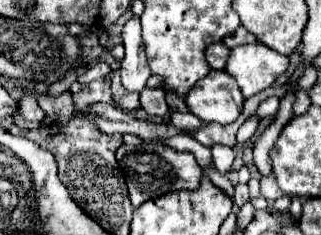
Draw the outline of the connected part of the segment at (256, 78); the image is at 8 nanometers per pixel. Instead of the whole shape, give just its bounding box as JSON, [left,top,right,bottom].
[225,42,289,98]

